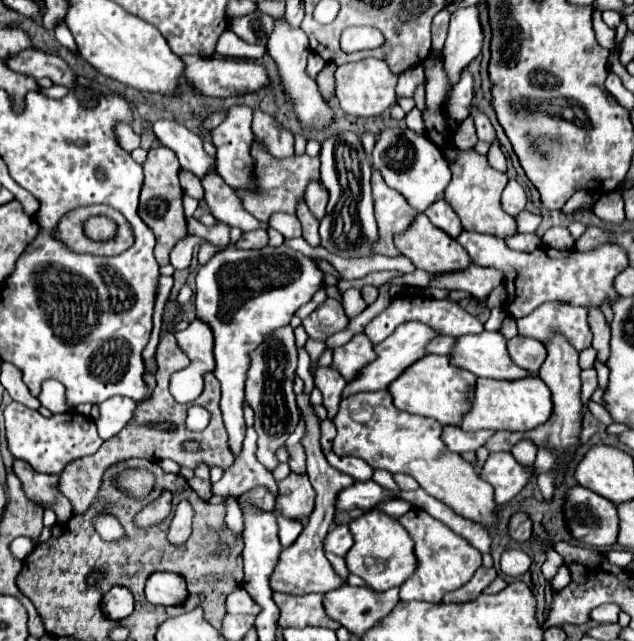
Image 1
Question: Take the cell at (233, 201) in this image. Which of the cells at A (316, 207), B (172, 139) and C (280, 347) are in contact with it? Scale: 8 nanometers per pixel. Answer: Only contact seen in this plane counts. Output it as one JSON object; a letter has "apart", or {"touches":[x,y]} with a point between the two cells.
{"A":"apart","B":{"touches":[207,171]},"C":"apart"}

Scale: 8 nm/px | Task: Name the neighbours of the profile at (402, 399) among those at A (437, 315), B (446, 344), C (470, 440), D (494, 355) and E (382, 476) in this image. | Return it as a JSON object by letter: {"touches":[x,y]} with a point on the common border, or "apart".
{"A":"apart","B":{"touches":[437,353]},"C":{"touches":[451,424]},"D":{"touches":[461,367]},"E":"apart"}

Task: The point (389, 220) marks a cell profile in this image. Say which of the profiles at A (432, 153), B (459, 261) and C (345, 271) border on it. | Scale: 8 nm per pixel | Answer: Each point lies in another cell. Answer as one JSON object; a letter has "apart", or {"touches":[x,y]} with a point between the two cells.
{"A":{"touches":[396,190]},"B":{"touches":[402,233]},"C":{"touches":[386,255]}}

